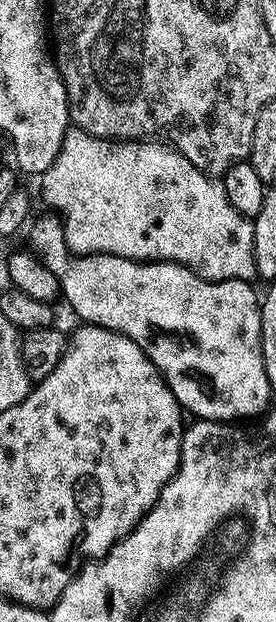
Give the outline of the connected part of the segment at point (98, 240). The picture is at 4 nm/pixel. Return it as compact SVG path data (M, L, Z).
M69 128L64 134L58 156L54 164L39 179L40 194L58 210L62 210L64 226L64 238L68 242L68 249L73 255L83 256L86 254L113 254L119 258L133 258L135 262L177 262L179 266L189 267L199 278L205 278L208 282L225 282L226 280L242 280L252 282L257 277L256 257L254 256L254 222L247 218L230 200L224 191L223 181L215 177L203 174L198 167L190 164L186 156L171 145L163 146L160 140L109 140L96 138L87 134L84 130Z

